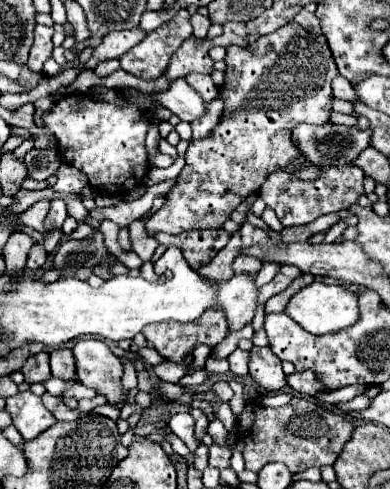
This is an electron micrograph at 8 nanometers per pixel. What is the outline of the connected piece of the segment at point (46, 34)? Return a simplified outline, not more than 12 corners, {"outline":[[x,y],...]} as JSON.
{"outline":[[36,25],[28,67],[40,73],[52,57],[54,27]]}

